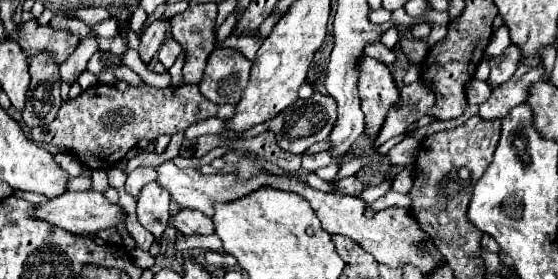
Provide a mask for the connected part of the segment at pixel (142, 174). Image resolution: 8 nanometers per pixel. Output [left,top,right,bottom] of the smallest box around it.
[125,167,157,199]

